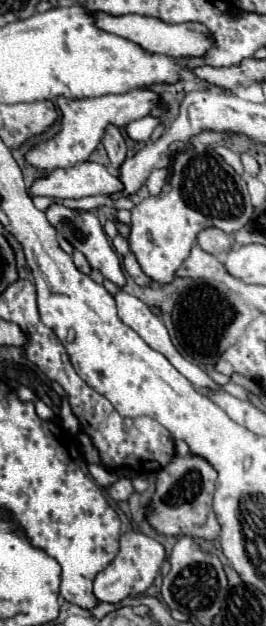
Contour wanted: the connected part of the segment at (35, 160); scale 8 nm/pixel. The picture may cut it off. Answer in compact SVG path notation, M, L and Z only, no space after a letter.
M134 89L124 95L104 95L104 97L94 97L88 101L68 101L66 97L58 97L56 105L62 111L60 131L54 137L36 143L24 155L24 159L26 159L26 163L30 163L32 167L36 167L42 173L50 173L58 167L72 167L76 163L82 163L92 155L96 145L102 141L108 125L124 127L130 121L142 119L158 105L158 101L160 101L158 95L148 89Z

